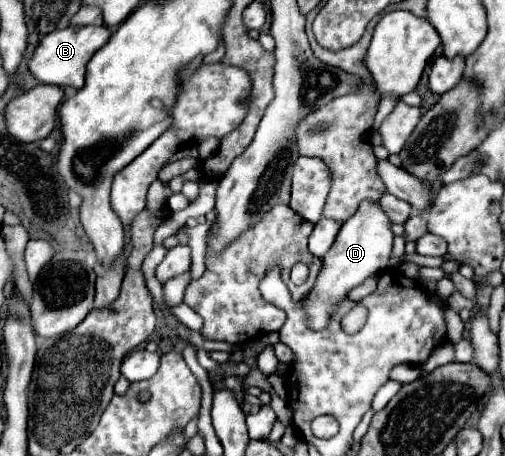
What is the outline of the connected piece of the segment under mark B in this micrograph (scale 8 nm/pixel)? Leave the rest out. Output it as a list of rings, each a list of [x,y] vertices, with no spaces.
[[[69,25],[65,29],[57,29],[49,35],[45,35],[35,49],[31,61],[29,61],[29,71],[39,83],[47,85],[61,85],[61,87],[75,87],[81,89],[85,85],[85,67],[93,53],[101,49],[111,37],[111,29],[107,25],[87,25],[87,27],[77,27]]]

